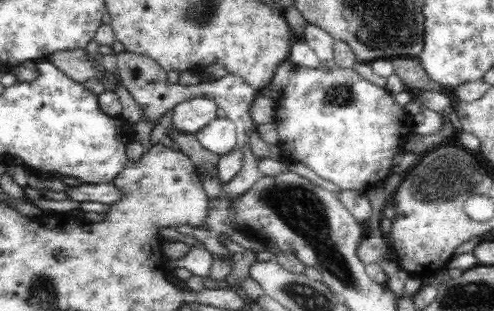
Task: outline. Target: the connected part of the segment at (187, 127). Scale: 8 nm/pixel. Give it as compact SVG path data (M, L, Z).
M196 96L177 104L173 110L173 127L187 136L194 136L217 117L219 105L205 96Z

